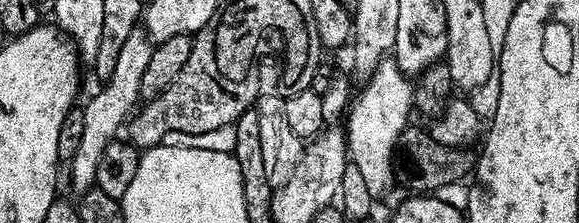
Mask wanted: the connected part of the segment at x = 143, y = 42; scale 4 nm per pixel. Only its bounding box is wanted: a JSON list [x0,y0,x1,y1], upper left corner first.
[68,27,154,195]

